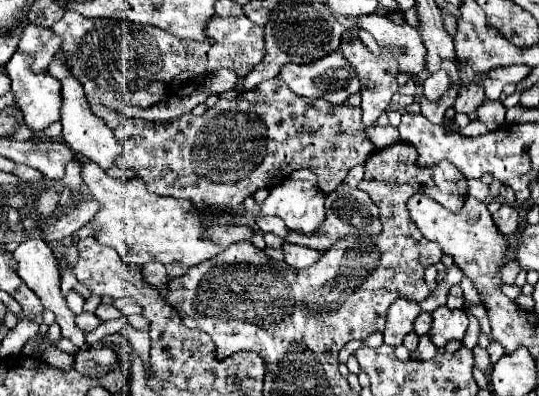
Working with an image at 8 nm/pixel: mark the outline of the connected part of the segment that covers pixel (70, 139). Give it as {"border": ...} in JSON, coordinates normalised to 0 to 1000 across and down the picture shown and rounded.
{"border":[[[115,126],[104,131],[100,157],[93,157],[93,177],[89,177],[100,197],[111,202],[115,212],[115,348],[122,354],[122,364],[148,394],[167,399],[171,409],[178,409],[189,429],[200,429],[212,419],[215,399],[226,384],[223,359],[212,343],[212,328],[204,328],[189,298],[182,298],[160,253],[156,222],[152,212],[130,187],[130,177],[122,177],[122,157],[115,157]]]}

